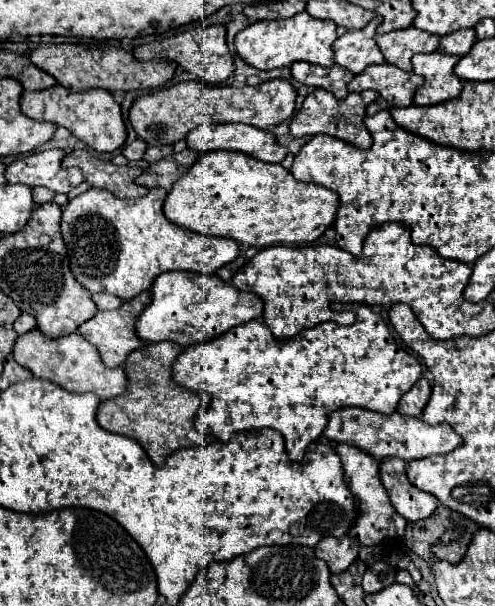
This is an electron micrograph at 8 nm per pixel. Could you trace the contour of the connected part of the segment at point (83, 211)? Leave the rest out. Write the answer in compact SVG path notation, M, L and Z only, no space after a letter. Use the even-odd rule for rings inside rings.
M90 188L68 202L66 210L62 212L62 238L68 248L68 258L70 258L70 268L74 272L74 278L86 290L108 292L122 300L132 300L140 292L150 290L152 282L162 272L194 270L202 274L216 274L216 270L220 270L224 264L232 262L238 256L238 244L234 240L196 234L172 224L162 212L166 194L168 192L164 188L150 188L144 198L122 200L108 190Z

